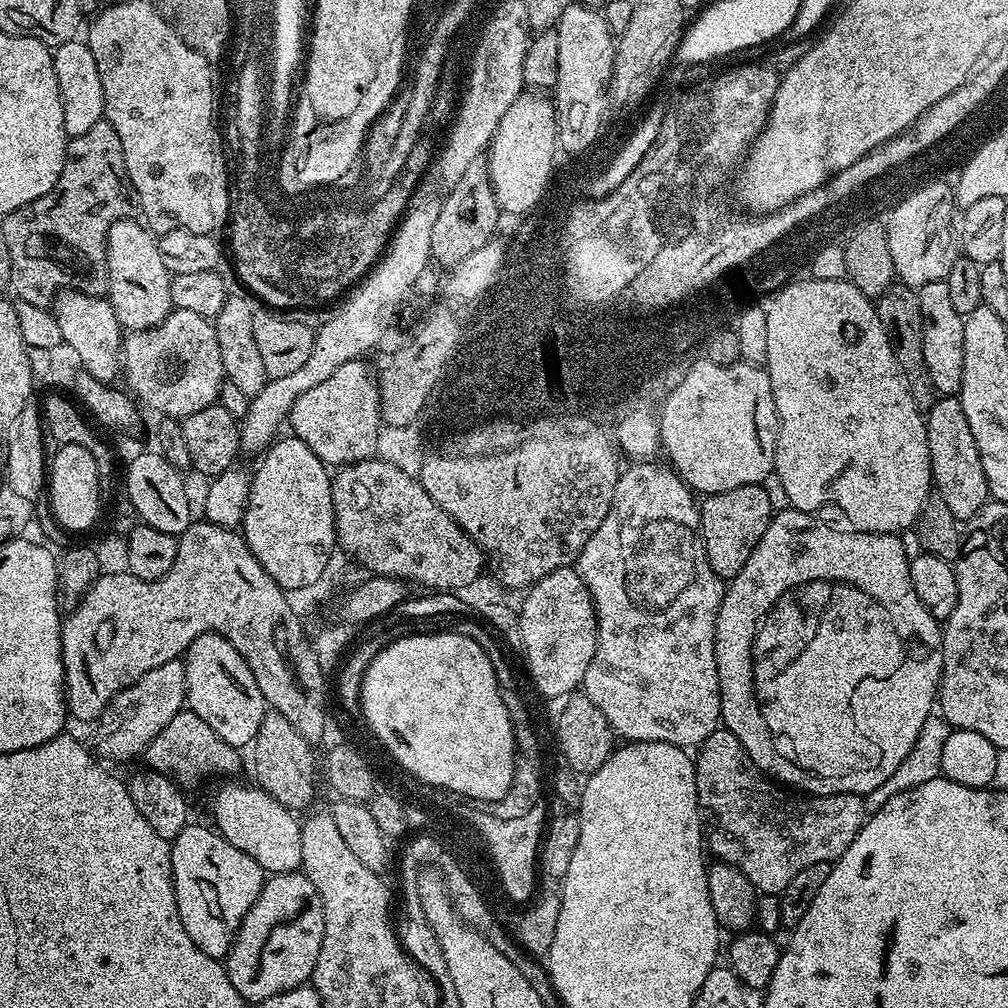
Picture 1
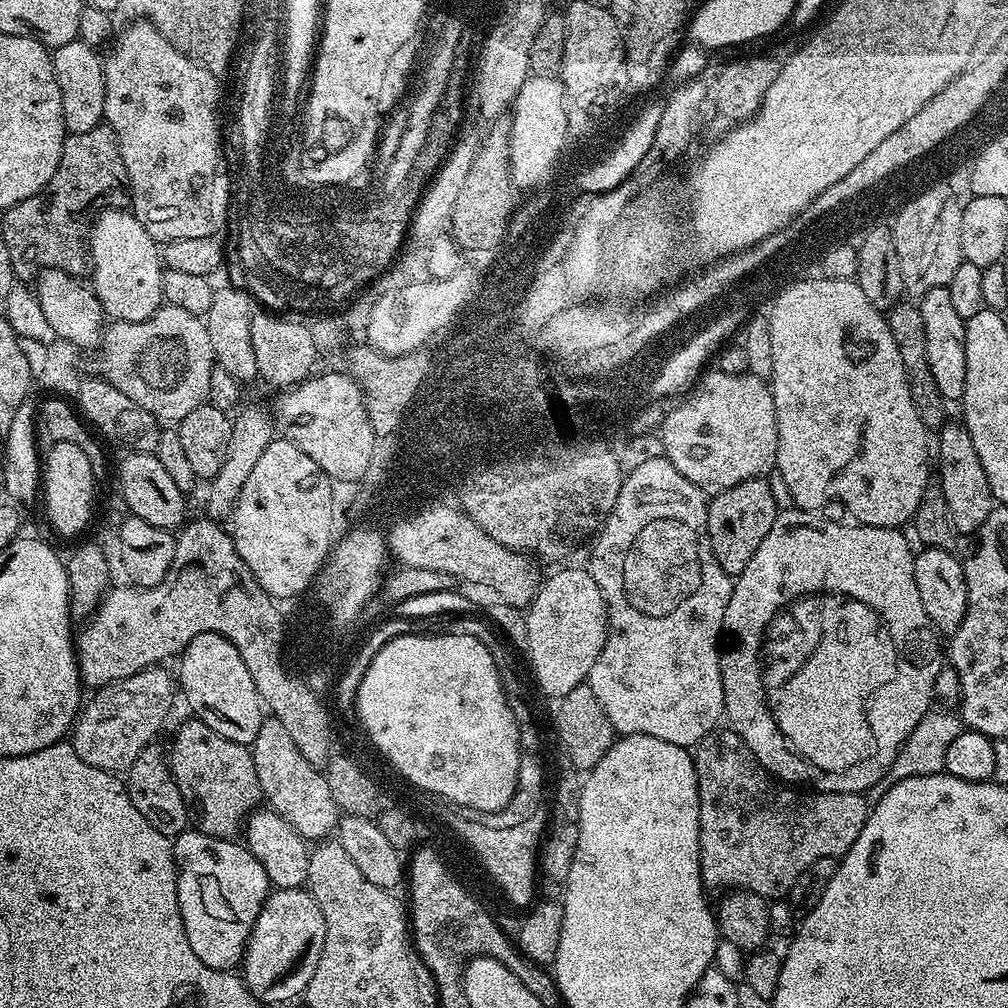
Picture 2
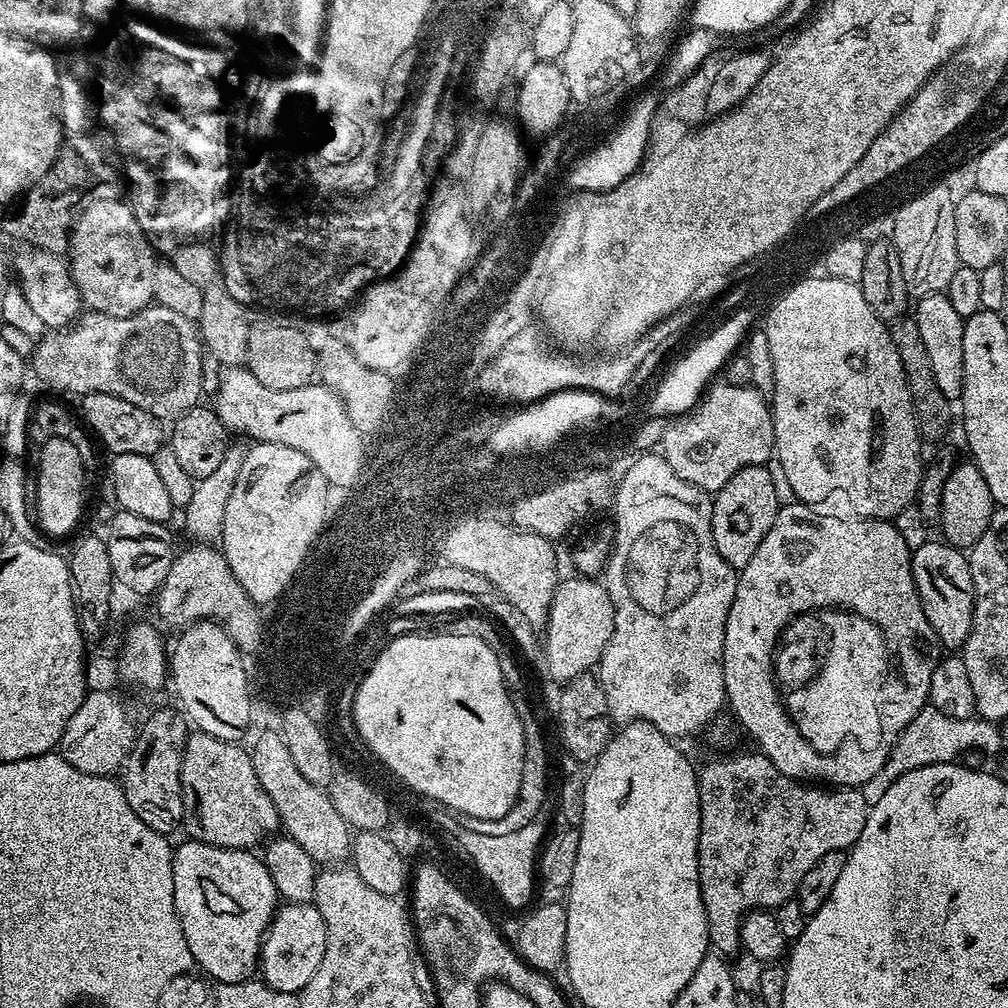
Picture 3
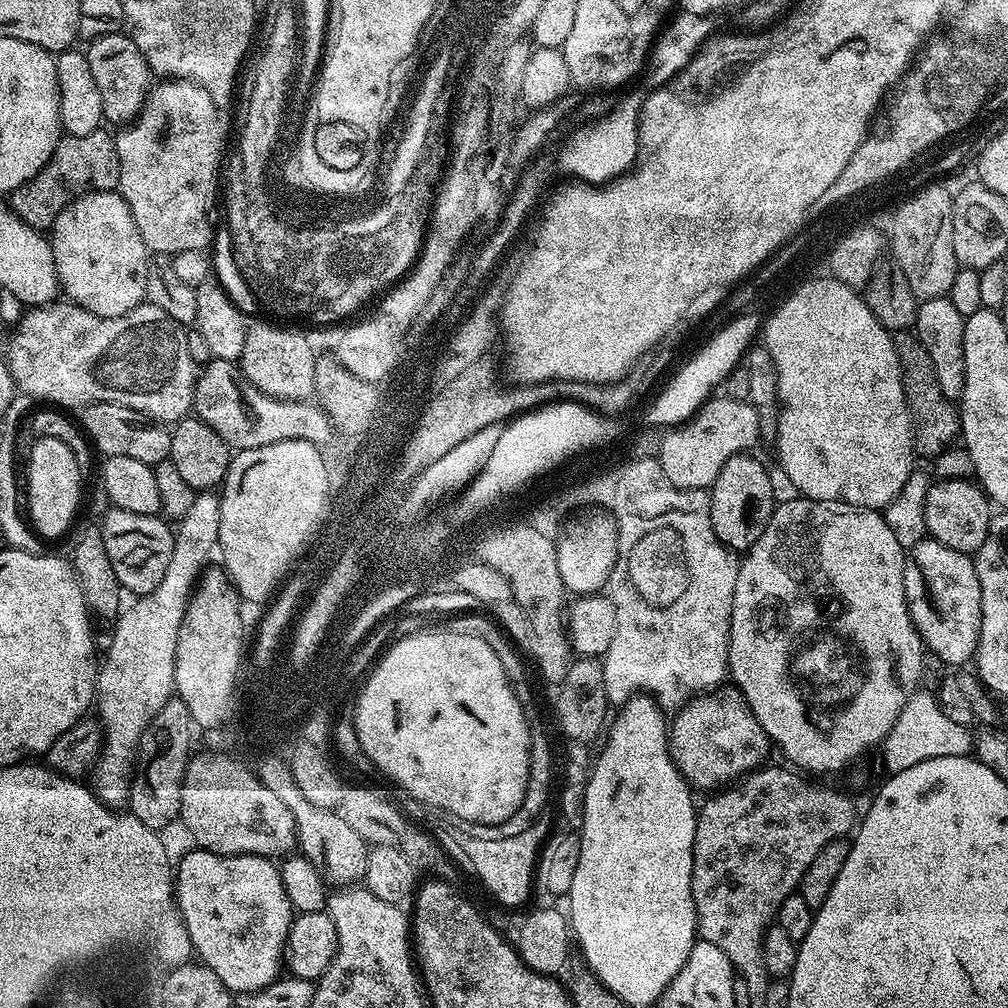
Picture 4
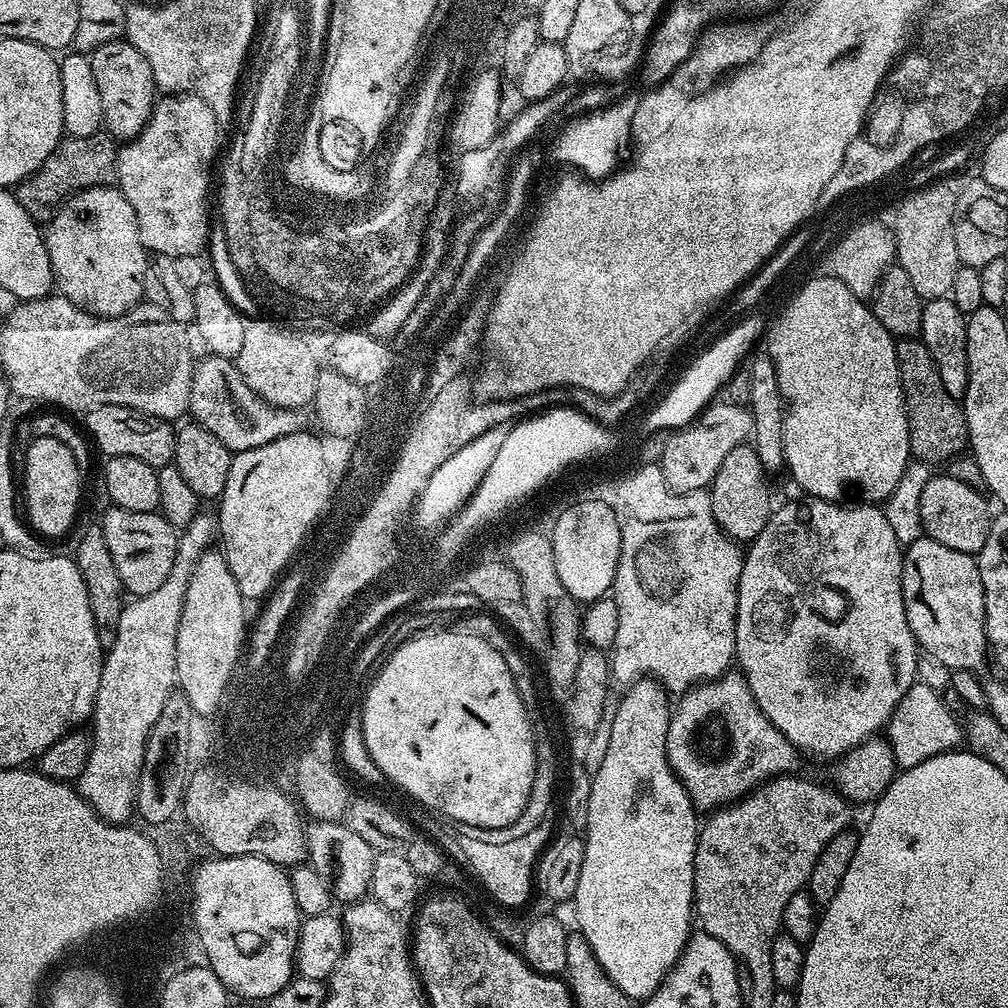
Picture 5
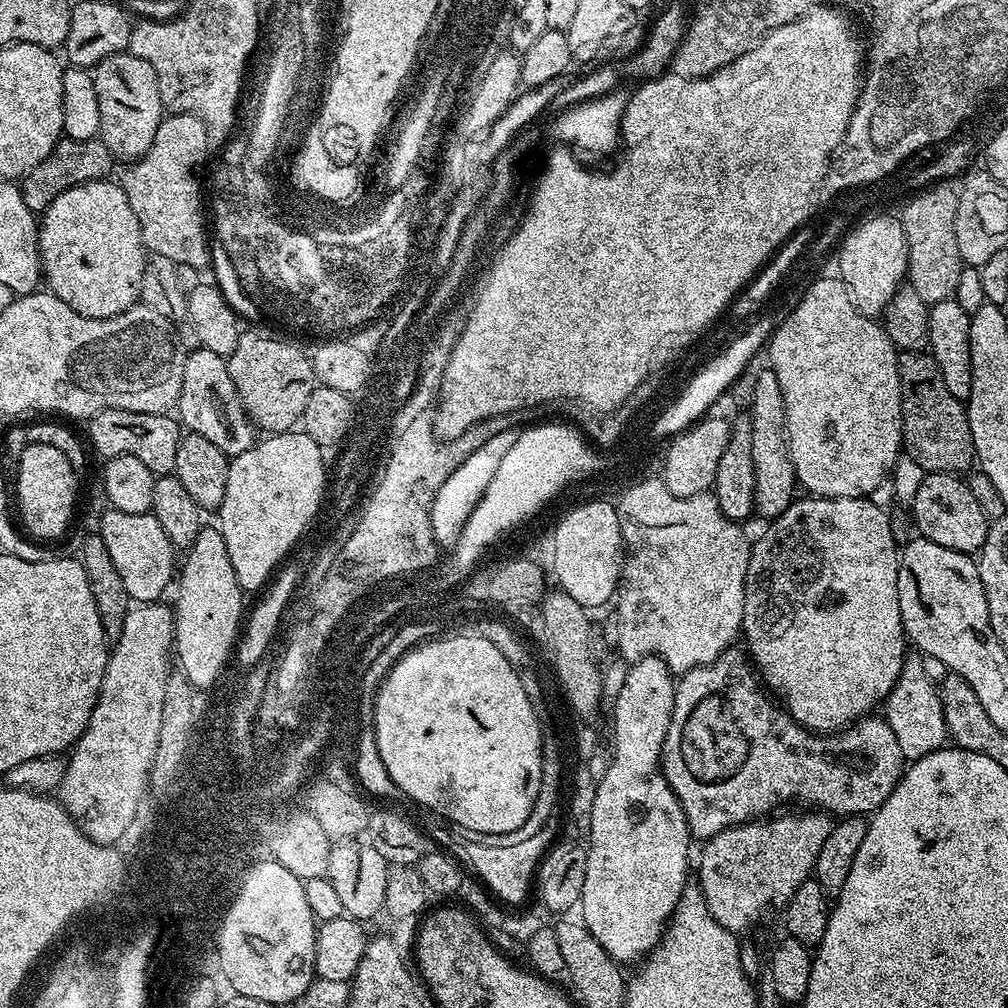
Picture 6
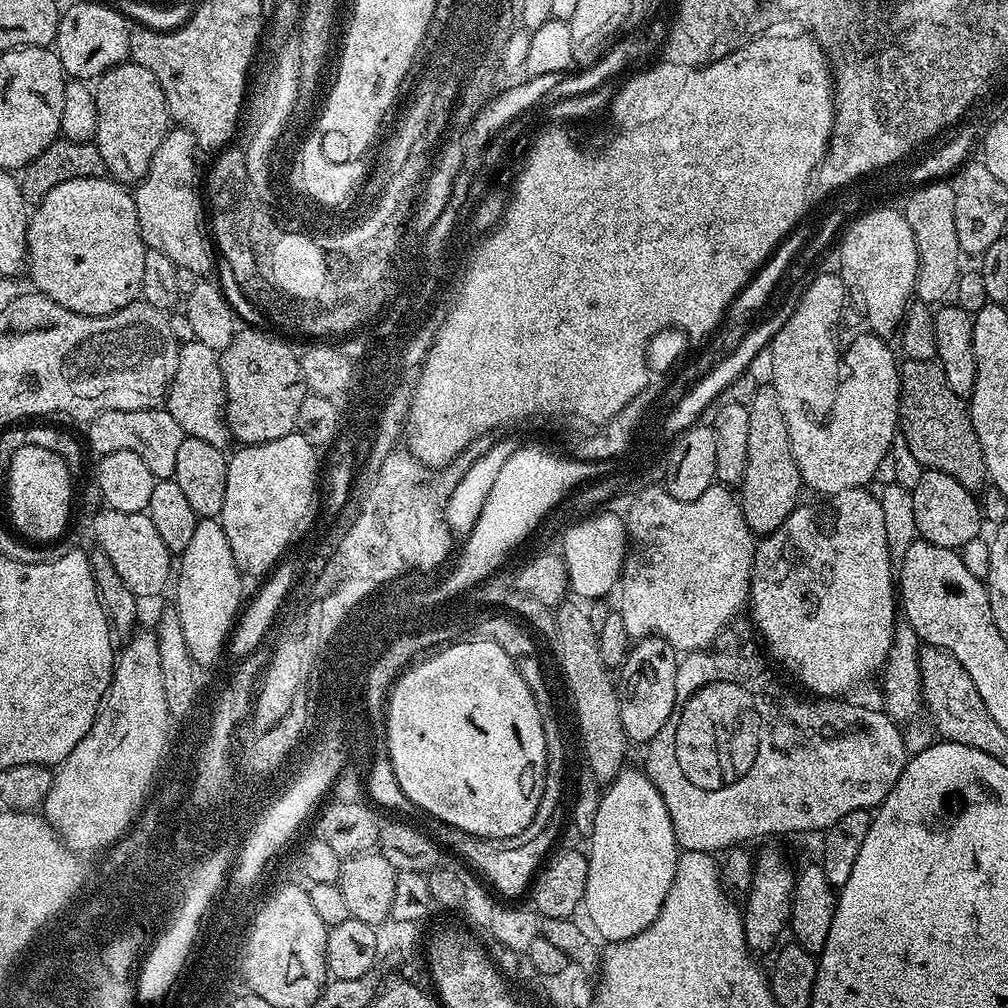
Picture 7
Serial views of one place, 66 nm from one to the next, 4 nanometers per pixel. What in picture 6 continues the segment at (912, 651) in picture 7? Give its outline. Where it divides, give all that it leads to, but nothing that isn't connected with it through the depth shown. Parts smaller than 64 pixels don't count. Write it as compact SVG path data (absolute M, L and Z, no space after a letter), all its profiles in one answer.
M907 653L898 682L891 688L882 705L883 717L894 732L904 758L910 762L943 747L948 738L939 689L934 682L932 684L924 663L926 662L921 653Z

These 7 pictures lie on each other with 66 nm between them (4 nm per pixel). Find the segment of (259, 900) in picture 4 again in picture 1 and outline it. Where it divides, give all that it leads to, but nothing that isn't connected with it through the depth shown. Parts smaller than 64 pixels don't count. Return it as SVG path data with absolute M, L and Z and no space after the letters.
M189 823L171 841L172 881L178 914L186 934L190 934L190 942L194 942L202 954L224 958L232 948L244 915L264 889L266 873L250 854L242 854L238 846L230 846L219 832L208 828Z

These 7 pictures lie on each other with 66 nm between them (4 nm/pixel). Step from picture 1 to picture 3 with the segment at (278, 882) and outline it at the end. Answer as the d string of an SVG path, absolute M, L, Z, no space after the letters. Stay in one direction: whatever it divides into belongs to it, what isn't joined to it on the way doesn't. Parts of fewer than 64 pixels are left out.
M285 903L277 907L272 923L268 925L264 944L260 948L258 972L269 988L299 994L304 991L310 978L314 978L325 954L326 922L315 903Z

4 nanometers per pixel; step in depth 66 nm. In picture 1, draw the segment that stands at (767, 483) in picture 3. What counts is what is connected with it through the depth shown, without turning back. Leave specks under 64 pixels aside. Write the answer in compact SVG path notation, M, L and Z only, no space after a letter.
M764 484L738 486L738 490L726 490L713 496L704 496L699 505L700 537L706 550L706 558L720 579L727 582L736 577L746 566L754 546L766 534L766 526L772 520L772 496Z

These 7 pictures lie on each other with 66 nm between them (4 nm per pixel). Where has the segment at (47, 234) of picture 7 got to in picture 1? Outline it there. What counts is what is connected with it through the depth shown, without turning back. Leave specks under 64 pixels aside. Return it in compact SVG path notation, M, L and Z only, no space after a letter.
M125 218L114 222L108 231L108 249L106 250L108 263L108 291L106 299L112 304L114 314L118 318L121 329L128 332L141 332L162 323L172 313L172 299L170 298L170 282L172 273L162 266L162 254L157 237L149 232L143 223L135 224L132 218Z

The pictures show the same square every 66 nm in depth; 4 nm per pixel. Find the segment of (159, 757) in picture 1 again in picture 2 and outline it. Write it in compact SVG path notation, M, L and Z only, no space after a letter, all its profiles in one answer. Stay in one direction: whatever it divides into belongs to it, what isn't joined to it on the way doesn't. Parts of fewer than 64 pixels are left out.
M188 718L188 721L177 730L176 737L172 740L172 752L170 748L166 759L168 769L172 771L172 777L176 780L178 790L188 810L222 810L222 838L239 833L242 828L240 812L251 813L261 803L260 783L258 774L254 770L254 758L249 745L222 738L222 734L210 730L206 722Z

